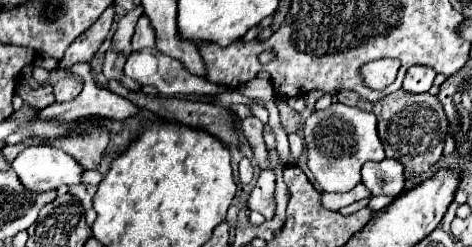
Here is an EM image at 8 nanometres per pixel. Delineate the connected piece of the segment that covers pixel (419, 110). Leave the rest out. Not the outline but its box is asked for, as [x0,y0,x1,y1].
[359,89,447,179]

